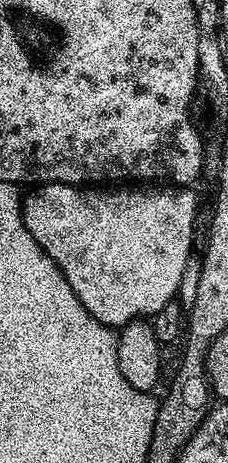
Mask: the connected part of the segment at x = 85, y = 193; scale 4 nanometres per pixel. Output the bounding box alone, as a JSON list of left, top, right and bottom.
[22,182,198,328]

